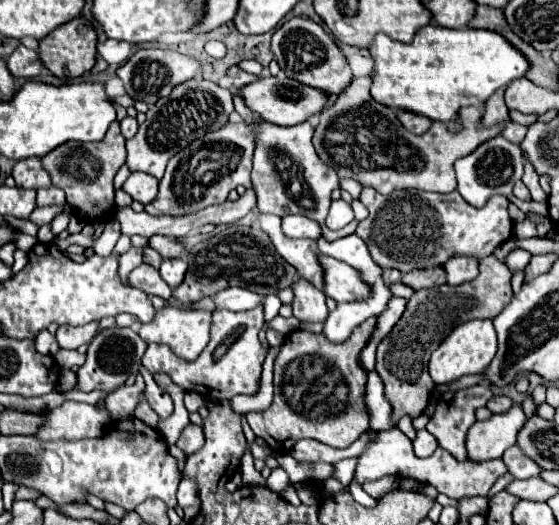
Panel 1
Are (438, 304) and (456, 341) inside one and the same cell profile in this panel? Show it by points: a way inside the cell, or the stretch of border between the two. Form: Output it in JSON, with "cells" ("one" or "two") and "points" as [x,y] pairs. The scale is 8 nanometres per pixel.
{"cells":"two","points":[[436,385],[429,374],[428,365],[431,354],[438,348],[438,345],[441,345],[441,342],[457,326],[469,322],[469,320],[492,319]]}

